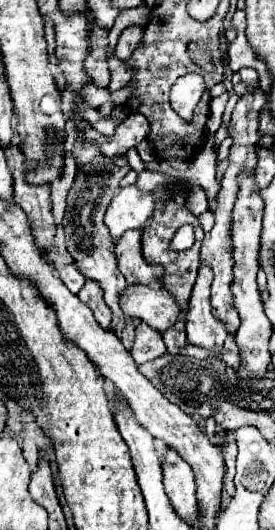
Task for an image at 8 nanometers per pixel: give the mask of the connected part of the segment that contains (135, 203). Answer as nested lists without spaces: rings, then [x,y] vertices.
[[[136,186],[120,188],[120,192],[112,198],[104,224],[110,230],[112,238],[122,236],[126,230],[140,230],[150,220],[154,208],[154,200],[148,192],[140,192]]]

